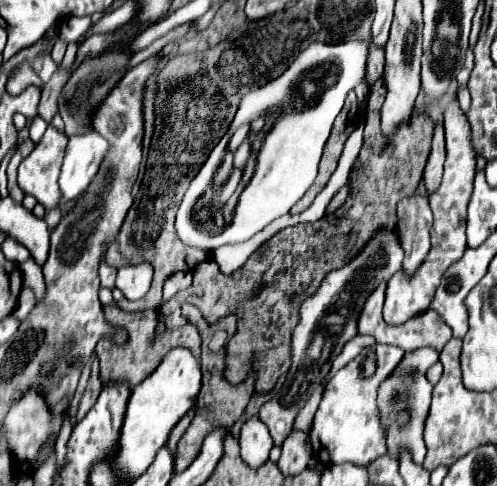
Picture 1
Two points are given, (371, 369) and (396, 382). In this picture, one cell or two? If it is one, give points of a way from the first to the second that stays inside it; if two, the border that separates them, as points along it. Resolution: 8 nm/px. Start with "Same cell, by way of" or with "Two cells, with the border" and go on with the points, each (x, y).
Two cells, with the border (385, 436), (382, 424), (380, 424), (379, 410), (376, 404), (378, 388), (391, 374), (391, 371), (394, 371), (395, 367), (401, 362), (404, 351)

